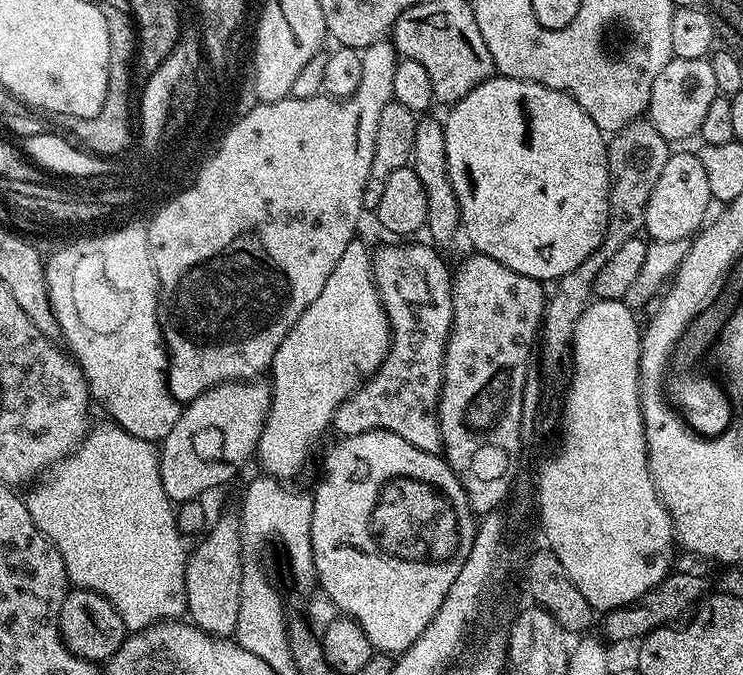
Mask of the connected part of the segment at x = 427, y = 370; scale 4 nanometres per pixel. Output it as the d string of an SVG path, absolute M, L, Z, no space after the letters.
M392 243L396 244L384 244L372 253L372 277L388 315L392 345L380 369L338 406L331 431L343 438L386 430L406 438L418 450L439 453L442 434L438 406L444 381L444 355L452 329L452 276L431 243Z

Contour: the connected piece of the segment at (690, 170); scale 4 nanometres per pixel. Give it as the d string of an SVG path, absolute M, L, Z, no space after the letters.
M673 151L655 183L654 192L646 205L644 222L645 233L652 240L662 242L678 242L695 237L705 227L709 219L708 207L714 201L710 194L710 182L706 178L706 170L702 166L699 155L693 152Z

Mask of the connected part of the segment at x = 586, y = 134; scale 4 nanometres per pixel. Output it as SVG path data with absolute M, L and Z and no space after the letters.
M493 74L489 80L474 86L466 98L462 98L457 104L451 105L447 109L448 117L443 117L444 137L446 138L446 162L448 163L448 177L454 186L454 194L458 198L460 207L460 223L463 235L468 235L468 240L473 244L475 251L481 256L494 258L494 262L502 262L510 270L518 274L526 274L530 278L541 282L556 282L561 276L569 274L580 262L593 254L600 243L603 242L607 230L608 216L608 164L605 133L600 131L566 93L558 90L550 90L541 84L535 84L529 80L515 80L509 76Z

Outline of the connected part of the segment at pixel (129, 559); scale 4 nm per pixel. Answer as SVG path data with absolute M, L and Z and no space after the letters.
M111 422L97 428L95 425L79 448L57 460L27 492L24 505L30 510L30 518L34 518L34 526L62 554L69 585L102 594L122 614L129 633L140 632L162 620L181 619L187 613L188 552L184 548L185 537L176 524L174 501L162 486L160 453L153 441L134 438L134 434Z

